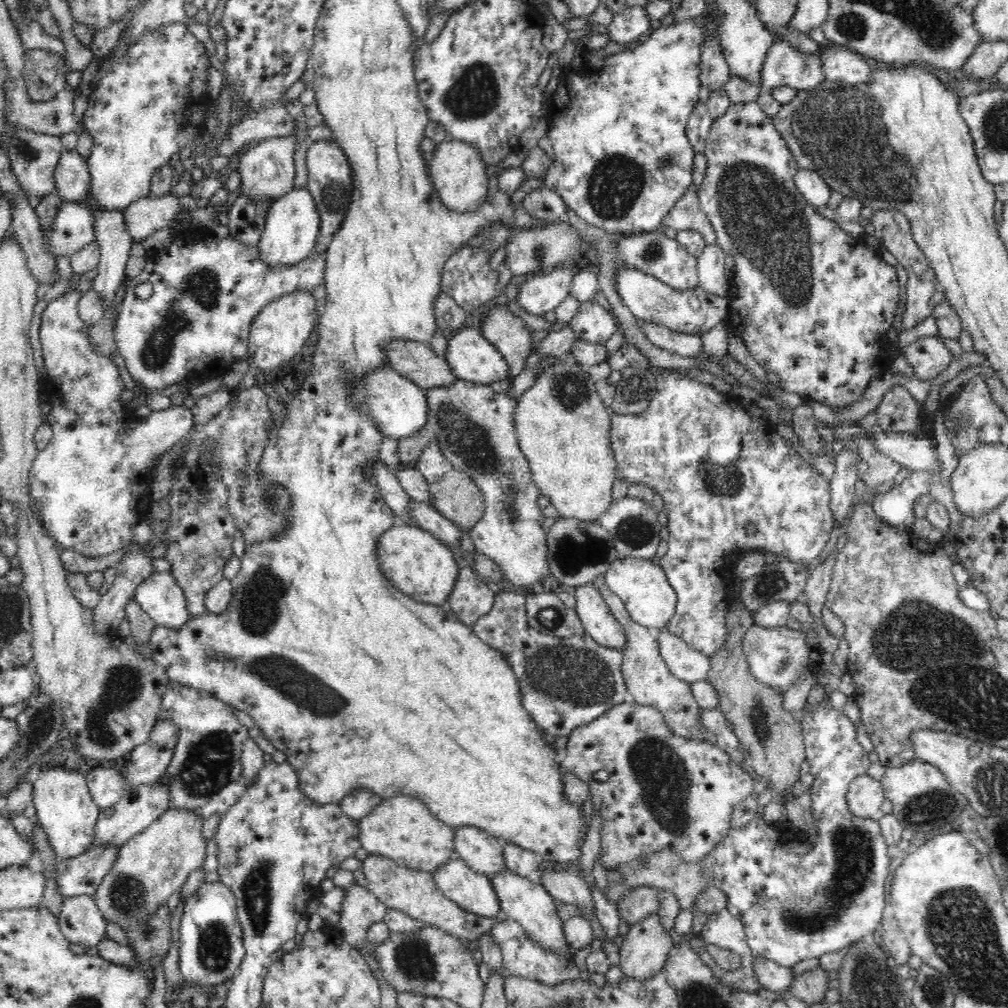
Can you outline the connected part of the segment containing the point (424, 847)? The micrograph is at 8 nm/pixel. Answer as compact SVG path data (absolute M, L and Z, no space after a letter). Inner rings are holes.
M397 794L390 800L381 799L369 815L357 821L361 847L372 855L391 858L403 867L434 874L438 867L456 857L454 828L434 817L417 798Z

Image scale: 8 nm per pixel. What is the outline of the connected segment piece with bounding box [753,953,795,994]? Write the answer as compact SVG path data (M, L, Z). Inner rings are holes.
M753 953L753 957L753 969L760 985L778 994L789 990L795 976L790 973L788 967L768 960L762 955Z

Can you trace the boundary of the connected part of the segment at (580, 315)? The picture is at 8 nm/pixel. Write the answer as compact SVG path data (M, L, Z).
M594 301L582 303L566 326L572 327L578 339L591 344L604 344L616 333L613 313L609 312L613 311L606 311Z

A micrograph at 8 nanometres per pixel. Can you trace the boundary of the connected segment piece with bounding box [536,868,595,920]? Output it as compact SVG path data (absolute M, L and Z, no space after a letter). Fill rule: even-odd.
M568 868L564 870L548 870L542 872L537 880L553 896L557 904L574 904L582 909L582 916L590 919L595 916L595 902L591 888L585 880Z

